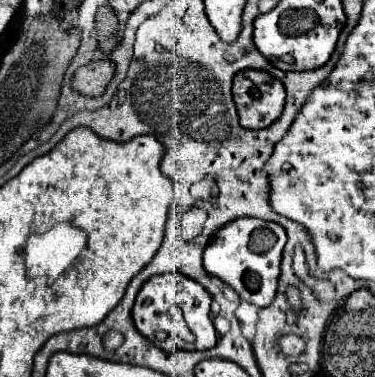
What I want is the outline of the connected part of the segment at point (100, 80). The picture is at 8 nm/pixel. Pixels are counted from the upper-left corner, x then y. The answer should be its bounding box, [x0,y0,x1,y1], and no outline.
[74,59,114,97]

